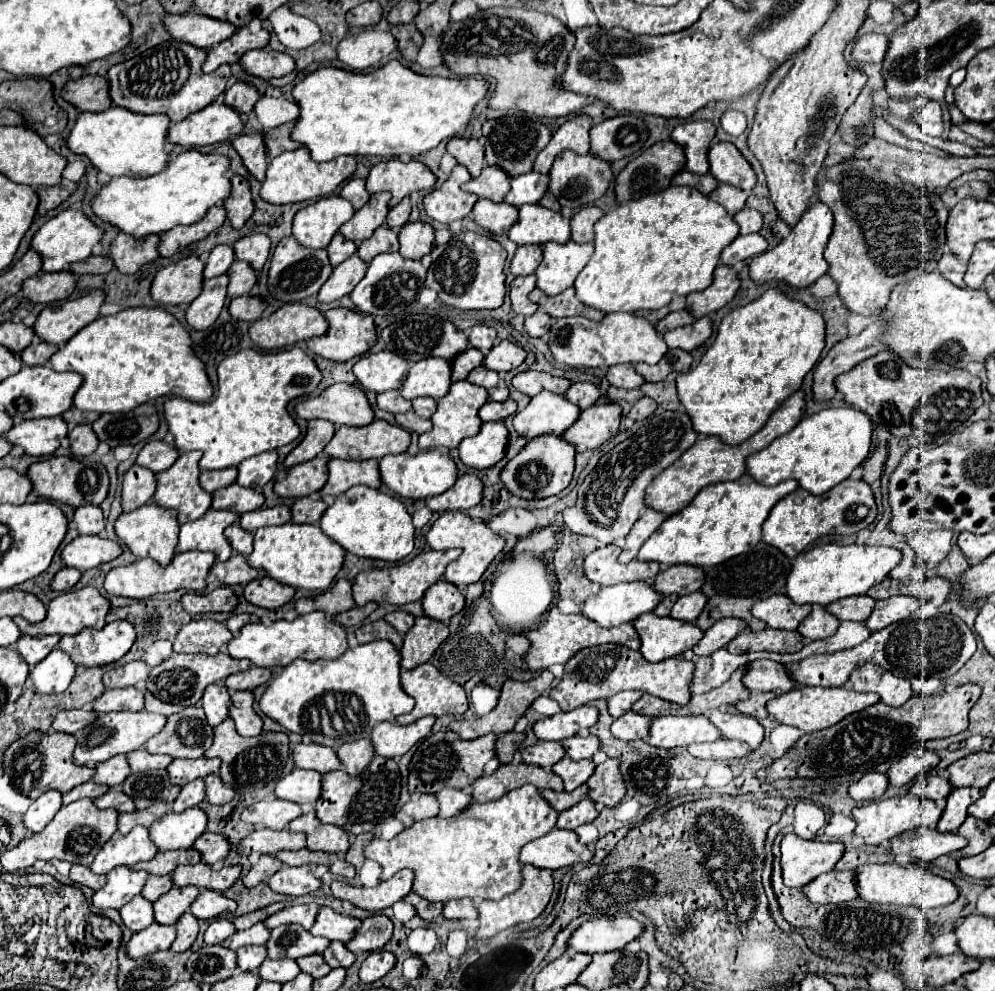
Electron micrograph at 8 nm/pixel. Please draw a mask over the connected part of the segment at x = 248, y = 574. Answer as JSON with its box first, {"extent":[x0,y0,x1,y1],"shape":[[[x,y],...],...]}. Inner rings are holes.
{"extent":[210,554,266,584],"shape":[[[232,554],[232,558],[228,558],[226,562],[216,562],[210,570],[222,584],[248,584],[256,578],[262,578],[266,576],[266,572],[262,570],[256,570],[256,568],[250,568],[246,564],[246,558],[240,556],[240,554]]]}

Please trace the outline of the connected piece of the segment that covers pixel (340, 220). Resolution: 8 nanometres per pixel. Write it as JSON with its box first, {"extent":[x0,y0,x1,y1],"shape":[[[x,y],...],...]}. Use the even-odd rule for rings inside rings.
{"extent":[292,196,354,248],"shape":[[[326,196],[298,210],[292,222],[292,236],[300,246],[326,248],[338,228],[350,220],[354,208],[342,196]]]}

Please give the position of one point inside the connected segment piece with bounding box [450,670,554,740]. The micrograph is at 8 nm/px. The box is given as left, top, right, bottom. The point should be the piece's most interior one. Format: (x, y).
(516, 697)

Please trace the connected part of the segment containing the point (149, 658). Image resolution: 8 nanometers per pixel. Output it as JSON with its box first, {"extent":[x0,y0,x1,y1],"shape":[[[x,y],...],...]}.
{"extent":[146,640,174,666],"shape":[[[170,640],[154,642],[154,644],[146,650],[146,664],[158,666],[158,664],[164,662],[166,658],[170,658],[172,654],[174,654],[174,650],[172,650],[172,642],[170,642]]]}

